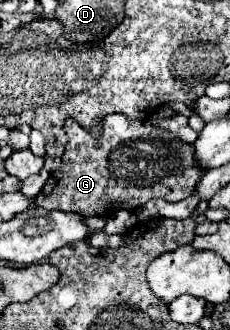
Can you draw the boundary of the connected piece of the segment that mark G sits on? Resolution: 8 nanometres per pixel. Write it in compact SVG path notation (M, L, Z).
M109 114L99 120L101 136L93 136L91 130L81 128L77 120L65 120L67 146L63 154L61 168L53 172L43 186L41 194L37 194L37 206L45 210L61 210L61 212L81 212L87 216L113 216L117 210L135 210L151 198L163 198L167 202L179 202L193 194L195 182L203 176L203 170L193 162L193 150L189 144L181 142L173 134L155 128L151 122L127 120L123 114Z

